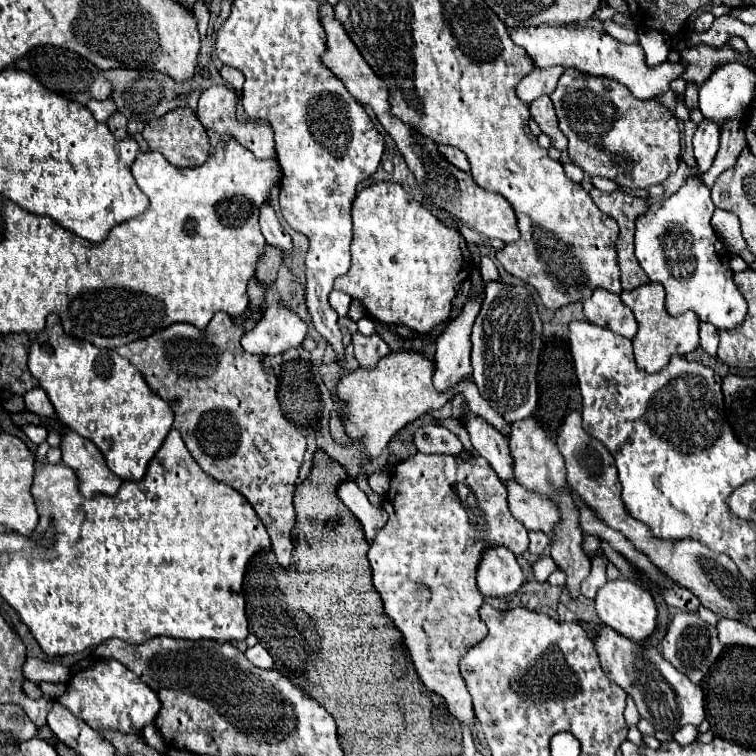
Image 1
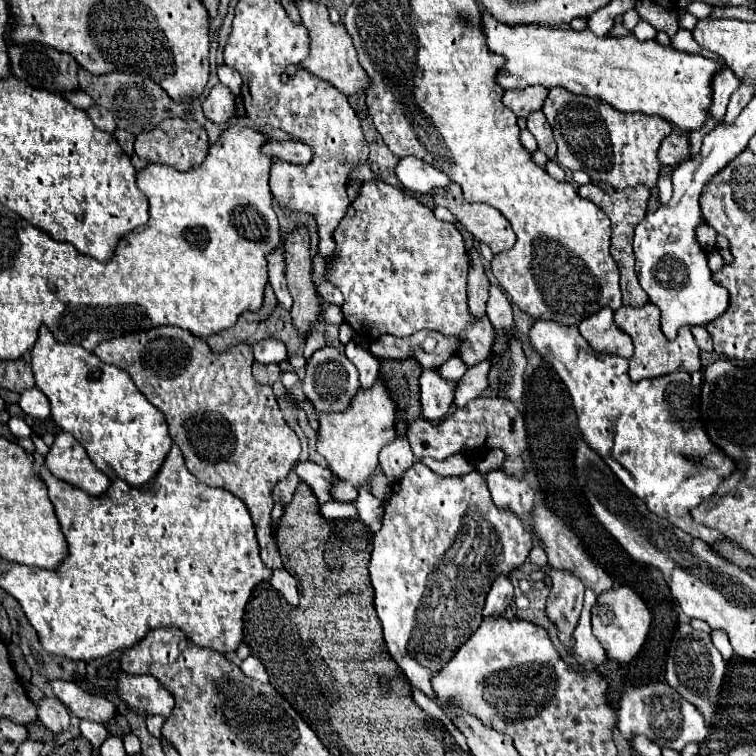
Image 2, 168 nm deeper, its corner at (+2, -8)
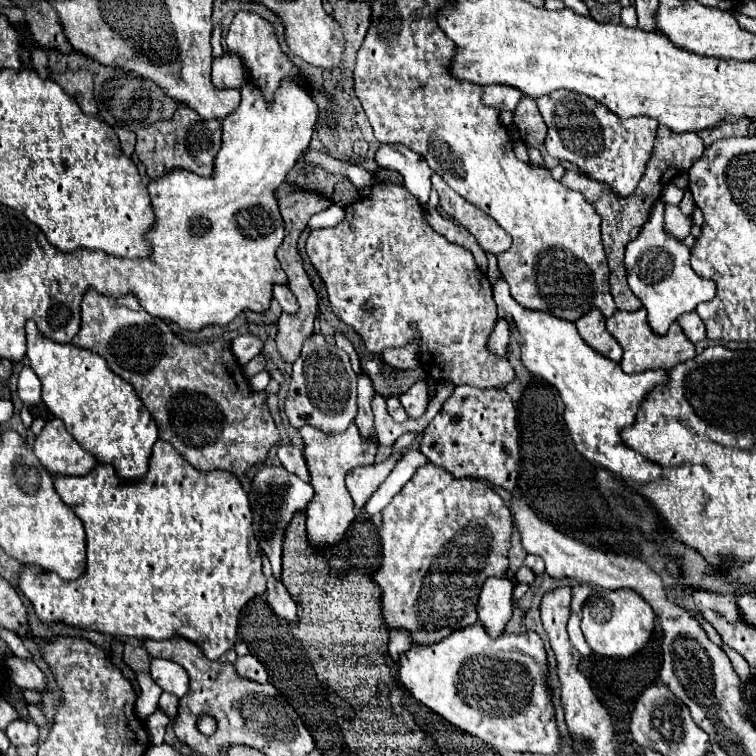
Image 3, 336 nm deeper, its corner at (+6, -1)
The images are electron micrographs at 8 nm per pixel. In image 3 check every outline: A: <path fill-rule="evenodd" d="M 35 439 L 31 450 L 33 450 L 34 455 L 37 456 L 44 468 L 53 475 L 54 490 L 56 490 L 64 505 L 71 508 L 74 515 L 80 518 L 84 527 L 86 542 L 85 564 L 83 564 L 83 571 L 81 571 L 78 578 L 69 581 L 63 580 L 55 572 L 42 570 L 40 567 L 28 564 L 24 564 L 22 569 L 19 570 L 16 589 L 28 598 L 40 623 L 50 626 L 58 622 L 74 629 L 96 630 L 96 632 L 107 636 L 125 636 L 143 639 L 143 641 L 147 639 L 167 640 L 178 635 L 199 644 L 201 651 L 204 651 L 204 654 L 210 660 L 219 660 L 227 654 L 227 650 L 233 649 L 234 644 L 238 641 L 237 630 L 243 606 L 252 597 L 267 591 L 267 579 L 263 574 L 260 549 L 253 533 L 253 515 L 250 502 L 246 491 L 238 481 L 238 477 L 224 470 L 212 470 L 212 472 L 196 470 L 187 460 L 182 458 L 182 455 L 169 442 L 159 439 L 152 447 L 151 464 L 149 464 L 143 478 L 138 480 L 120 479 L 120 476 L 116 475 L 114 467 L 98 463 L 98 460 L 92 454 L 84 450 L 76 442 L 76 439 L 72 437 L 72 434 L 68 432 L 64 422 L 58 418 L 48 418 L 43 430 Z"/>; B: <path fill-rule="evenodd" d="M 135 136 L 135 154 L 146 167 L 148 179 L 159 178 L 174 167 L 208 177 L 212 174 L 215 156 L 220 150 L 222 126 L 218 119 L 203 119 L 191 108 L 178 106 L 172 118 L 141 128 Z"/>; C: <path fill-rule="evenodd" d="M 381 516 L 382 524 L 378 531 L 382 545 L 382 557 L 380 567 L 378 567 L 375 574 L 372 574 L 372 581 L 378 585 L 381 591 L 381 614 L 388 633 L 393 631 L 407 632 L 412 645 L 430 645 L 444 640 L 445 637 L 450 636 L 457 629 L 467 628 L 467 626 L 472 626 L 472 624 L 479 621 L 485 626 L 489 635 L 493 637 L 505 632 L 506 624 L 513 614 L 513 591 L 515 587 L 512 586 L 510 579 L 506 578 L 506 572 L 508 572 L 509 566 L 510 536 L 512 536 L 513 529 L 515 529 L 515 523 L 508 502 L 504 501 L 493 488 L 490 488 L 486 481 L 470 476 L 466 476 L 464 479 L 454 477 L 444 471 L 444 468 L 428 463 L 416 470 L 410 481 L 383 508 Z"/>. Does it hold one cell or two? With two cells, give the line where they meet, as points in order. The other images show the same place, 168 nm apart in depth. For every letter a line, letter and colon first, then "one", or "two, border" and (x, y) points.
A: two, border (99, 463), (86, 474), (67, 475), (55, 473), (53, 475)
B: one
C: two, border (505, 578), (490, 576), (481, 585), (475, 606), (478, 621)

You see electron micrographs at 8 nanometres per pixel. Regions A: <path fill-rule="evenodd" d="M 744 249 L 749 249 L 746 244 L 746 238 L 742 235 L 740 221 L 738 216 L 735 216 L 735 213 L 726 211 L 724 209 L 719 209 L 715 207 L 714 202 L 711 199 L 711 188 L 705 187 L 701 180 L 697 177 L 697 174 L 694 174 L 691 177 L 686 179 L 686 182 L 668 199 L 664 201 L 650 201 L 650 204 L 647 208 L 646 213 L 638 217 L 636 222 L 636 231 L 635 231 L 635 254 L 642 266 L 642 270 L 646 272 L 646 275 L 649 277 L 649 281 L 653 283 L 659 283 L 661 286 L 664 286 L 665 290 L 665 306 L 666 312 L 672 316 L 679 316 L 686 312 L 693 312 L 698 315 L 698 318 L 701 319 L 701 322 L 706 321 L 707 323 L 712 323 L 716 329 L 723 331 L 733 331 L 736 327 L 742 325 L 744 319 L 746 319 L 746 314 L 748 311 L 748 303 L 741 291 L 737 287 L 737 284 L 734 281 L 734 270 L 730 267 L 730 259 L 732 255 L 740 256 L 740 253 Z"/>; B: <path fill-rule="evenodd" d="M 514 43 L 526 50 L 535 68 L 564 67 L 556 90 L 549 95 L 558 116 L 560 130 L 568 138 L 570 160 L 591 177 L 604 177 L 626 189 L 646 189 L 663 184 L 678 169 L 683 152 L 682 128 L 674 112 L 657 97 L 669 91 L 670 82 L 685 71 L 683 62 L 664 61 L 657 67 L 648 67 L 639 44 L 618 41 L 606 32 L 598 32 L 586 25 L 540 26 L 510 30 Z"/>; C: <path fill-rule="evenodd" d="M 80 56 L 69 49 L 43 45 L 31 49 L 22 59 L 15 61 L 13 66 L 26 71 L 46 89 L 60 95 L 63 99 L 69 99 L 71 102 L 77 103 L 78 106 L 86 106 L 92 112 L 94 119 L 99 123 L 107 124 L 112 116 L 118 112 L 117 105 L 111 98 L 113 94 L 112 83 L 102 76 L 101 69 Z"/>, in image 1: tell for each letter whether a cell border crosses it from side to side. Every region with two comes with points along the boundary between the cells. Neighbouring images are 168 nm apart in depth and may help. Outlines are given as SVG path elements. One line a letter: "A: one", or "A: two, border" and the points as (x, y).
A: two, border (717, 208), (711, 214), (710, 224), (717, 237), (732, 254)
B: two, border (564, 69), (572, 67), (583, 73), (613, 78), (619, 81), (637, 98), (656, 98)
C: two, border (110, 98), (106, 98), (103, 101), (91, 100), (84, 105)

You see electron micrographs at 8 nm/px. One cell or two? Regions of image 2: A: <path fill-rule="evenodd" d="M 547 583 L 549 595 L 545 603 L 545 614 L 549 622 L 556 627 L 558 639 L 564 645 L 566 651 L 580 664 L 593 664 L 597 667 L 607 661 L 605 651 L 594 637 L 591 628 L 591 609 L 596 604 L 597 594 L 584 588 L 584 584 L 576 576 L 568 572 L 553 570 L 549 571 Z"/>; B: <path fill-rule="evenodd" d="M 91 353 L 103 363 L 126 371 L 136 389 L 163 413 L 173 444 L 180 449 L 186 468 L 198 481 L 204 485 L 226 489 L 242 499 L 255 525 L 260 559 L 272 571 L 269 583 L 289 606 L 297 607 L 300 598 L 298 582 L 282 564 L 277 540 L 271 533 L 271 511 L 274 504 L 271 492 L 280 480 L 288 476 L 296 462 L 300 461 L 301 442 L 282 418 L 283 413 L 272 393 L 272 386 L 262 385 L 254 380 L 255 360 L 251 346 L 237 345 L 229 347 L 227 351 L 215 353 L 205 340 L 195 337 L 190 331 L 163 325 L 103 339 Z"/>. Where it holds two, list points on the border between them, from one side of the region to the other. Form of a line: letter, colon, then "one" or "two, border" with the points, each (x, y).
A: two, border (586, 589), (582, 599), (580, 614), (572, 634), (574, 645), (571, 653)
B: one

